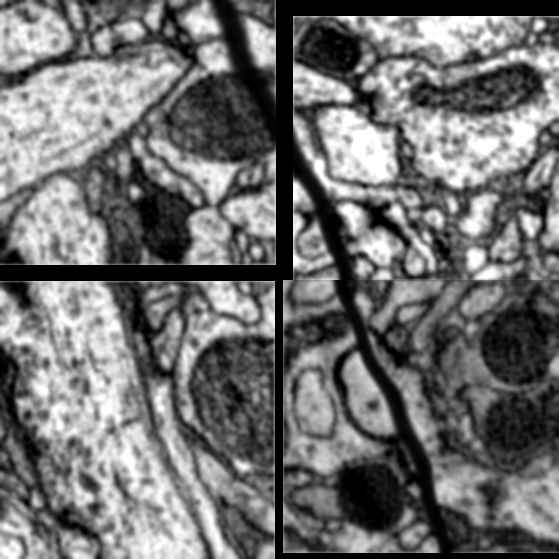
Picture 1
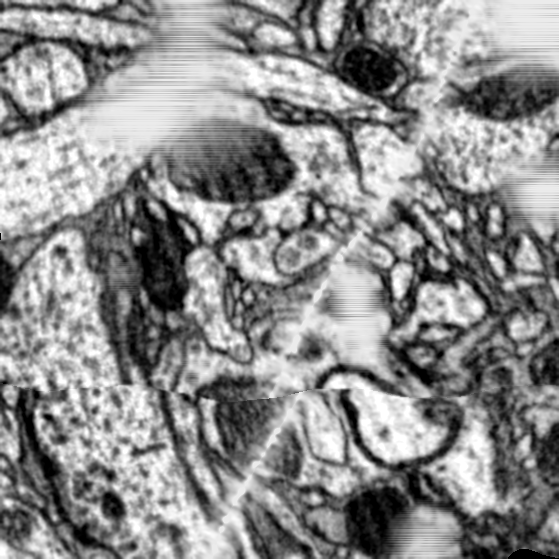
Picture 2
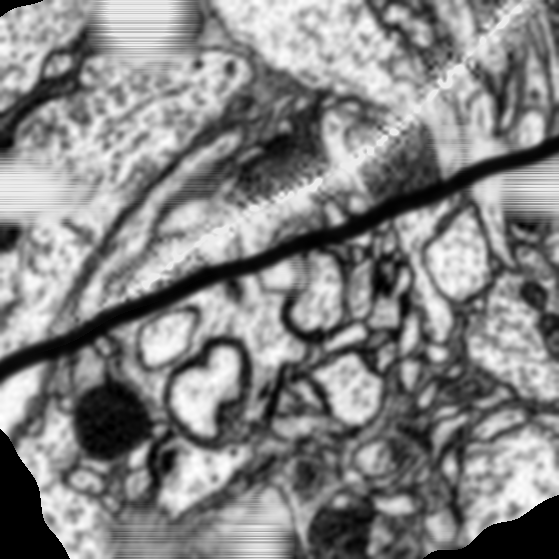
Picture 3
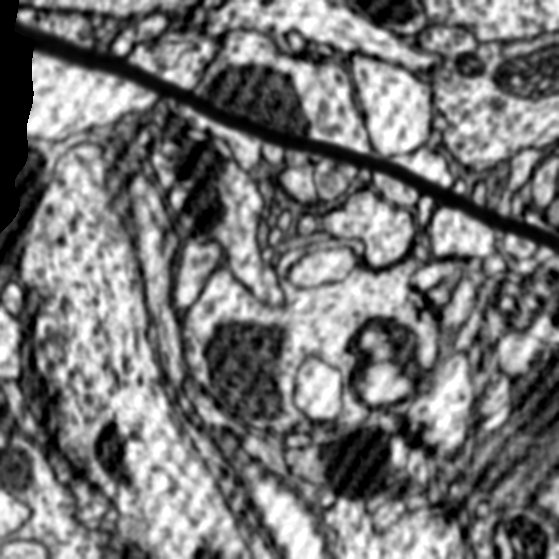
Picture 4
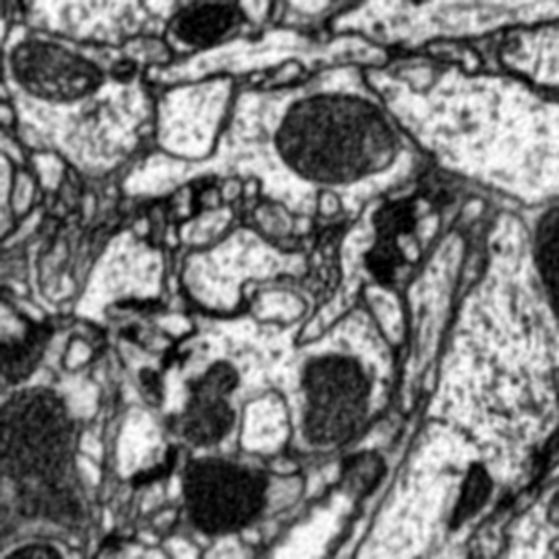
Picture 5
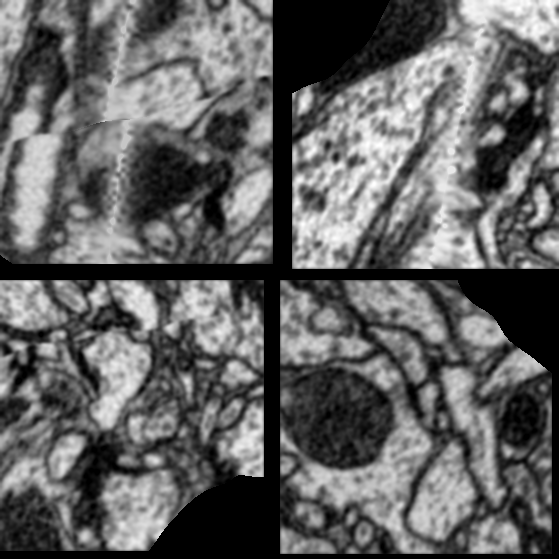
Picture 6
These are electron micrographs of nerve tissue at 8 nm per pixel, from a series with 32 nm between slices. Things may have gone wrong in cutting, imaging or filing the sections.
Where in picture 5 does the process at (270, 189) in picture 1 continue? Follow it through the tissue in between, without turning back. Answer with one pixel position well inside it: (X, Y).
(301, 226)

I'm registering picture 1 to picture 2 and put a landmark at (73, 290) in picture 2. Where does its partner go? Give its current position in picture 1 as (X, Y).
(74, 240)

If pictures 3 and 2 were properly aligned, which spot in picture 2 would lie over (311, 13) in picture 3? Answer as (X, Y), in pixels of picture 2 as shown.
(68, 152)

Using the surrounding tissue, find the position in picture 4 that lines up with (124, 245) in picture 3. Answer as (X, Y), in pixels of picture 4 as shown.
(171, 357)

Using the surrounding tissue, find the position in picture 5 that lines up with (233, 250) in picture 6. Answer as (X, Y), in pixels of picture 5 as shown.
(111, 481)

